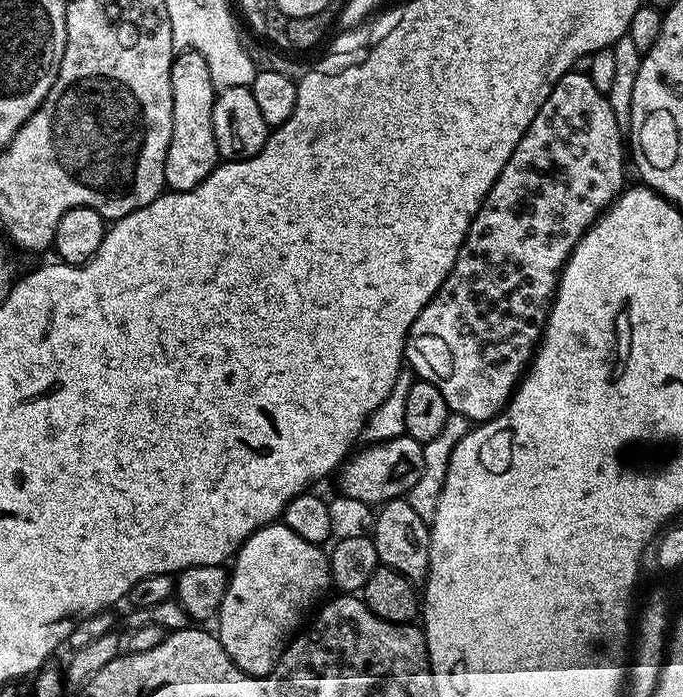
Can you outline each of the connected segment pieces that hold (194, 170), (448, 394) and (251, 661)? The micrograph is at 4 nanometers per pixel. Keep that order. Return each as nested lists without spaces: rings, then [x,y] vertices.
[[[187,50],[175,53],[170,70],[170,86],[172,87],[172,133],[170,146],[166,150],[164,182],[173,192],[185,192],[194,190],[194,186],[202,183],[216,169],[218,163],[212,121],[218,89],[212,84],[206,58],[202,58],[202,54]]]
[[[580,70],[567,72],[556,83],[554,90],[550,90],[550,98],[542,102],[542,110],[534,114],[534,122],[530,122],[522,142],[518,142],[514,154],[510,154],[506,166],[502,166],[502,174],[498,174],[494,186],[488,191],[488,196],[481,202],[478,214],[472,219],[472,225],[466,234],[464,244],[460,247],[460,253],[450,274],[436,291],[435,298],[422,309],[418,318],[412,323],[404,343],[404,358],[407,367],[411,368],[419,379],[430,382],[438,386],[438,390],[442,390],[442,398],[446,398],[449,412],[462,414],[470,422],[493,420],[512,399],[512,393],[523,380],[525,372],[528,371],[528,365],[536,355],[540,337],[548,322],[548,312],[552,309],[552,301],[555,300],[560,286],[560,273],[563,272],[565,264],[576,249],[577,242],[600,219],[602,213],[612,207],[616,197],[621,195],[626,187],[626,181],[624,181],[626,144],[625,141],[624,144],[620,141],[620,136],[622,136],[622,129],[618,126],[618,118],[614,118],[614,110],[610,106],[607,95],[599,92],[591,78]]]
[[[283,522],[258,529],[240,547],[231,565],[226,598],[222,598],[218,613],[218,639],[229,658],[247,676],[270,675],[284,649],[301,631],[304,615],[313,611],[312,603],[332,584],[328,557],[329,553],[321,545],[298,538]]]

